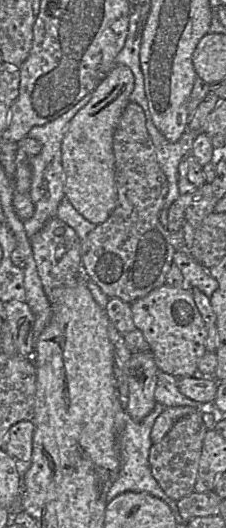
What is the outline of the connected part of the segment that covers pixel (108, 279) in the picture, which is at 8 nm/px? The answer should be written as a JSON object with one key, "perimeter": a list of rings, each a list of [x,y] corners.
{"perimeter":[[[129,102],[121,115],[113,136],[113,152],[117,204],[110,217],[97,225],[82,240],[81,262],[85,277],[96,283],[107,297],[132,303],[165,284],[175,252],[166,229],[159,221],[159,214],[168,192],[168,181],[157,161],[155,147],[146,127],[144,111],[135,102]]]}

